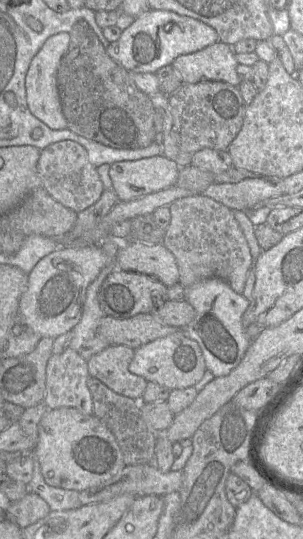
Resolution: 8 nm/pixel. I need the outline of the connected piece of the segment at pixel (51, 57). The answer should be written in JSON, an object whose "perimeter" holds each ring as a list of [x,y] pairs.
{"perimeter":[[[61,32],[49,37],[33,57],[25,78],[26,100],[30,112],[52,130],[67,127],[57,87],[57,71],[61,58],[70,44],[70,34]]]}

